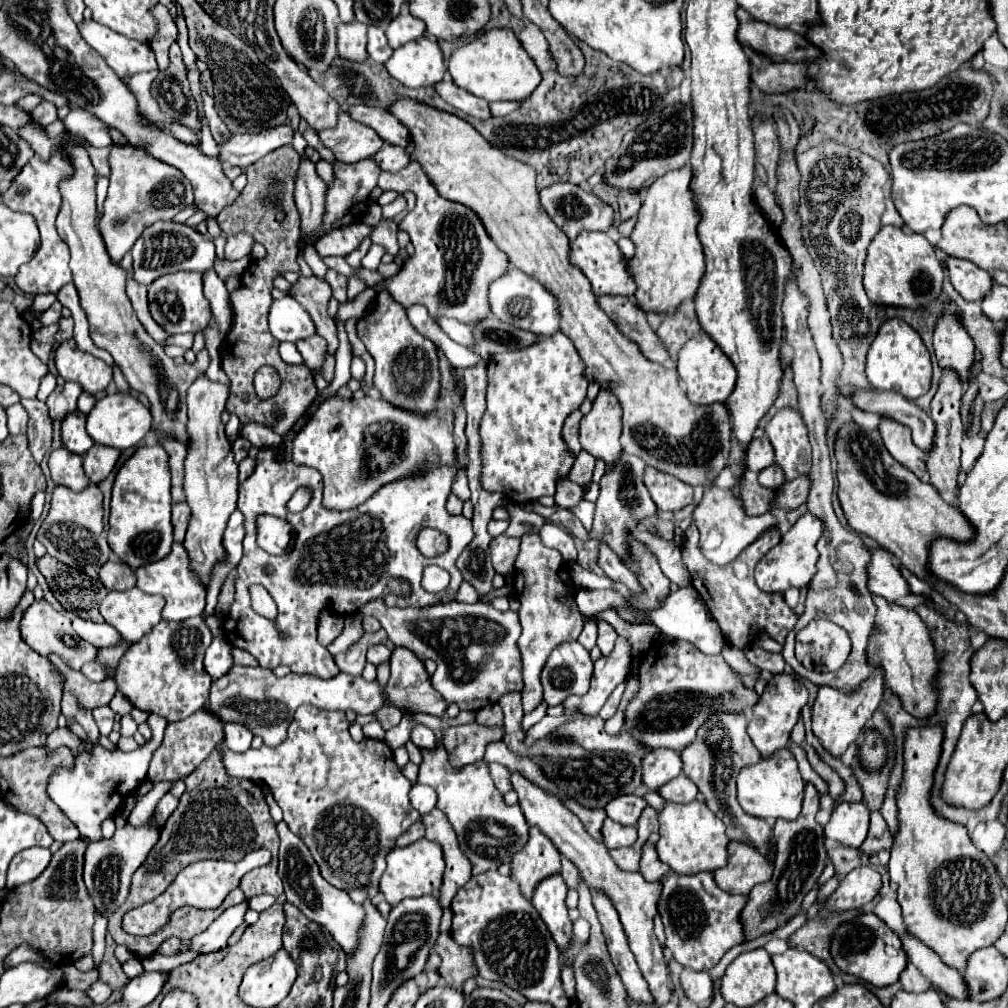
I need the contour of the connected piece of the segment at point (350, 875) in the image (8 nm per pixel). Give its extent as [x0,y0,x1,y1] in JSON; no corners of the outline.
[224,704,420,904]

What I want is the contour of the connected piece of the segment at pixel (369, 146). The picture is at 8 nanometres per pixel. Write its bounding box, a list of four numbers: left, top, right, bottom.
[316,114,382,162]

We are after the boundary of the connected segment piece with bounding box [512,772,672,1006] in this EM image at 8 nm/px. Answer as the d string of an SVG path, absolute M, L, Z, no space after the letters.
M512 772L512 784L514 790L520 798L520 806L522 812L526 816L526 822L530 826L538 826L558 848L560 854L566 856L572 864L576 864L576 868L580 870L582 878L588 884L598 884L598 888L602 888L604 892L610 892L610 898L614 900L614 906L618 908L624 932L630 940L630 950L636 956L636 962L642 970L644 980L648 982L648 990L656 1002L656 1006L662 1006L666 1002L670 1002L672 998L672 990L670 990L670 976L668 976L668 966L666 960L662 956L662 946L654 934L654 916L656 916L656 900L658 900L658 892L662 884L648 884L640 872L624 872L620 870L608 848L594 840L584 824L554 796L550 796L546 790L542 790L540 786L532 784L530 780L526 780L524 776L520 776L518 772Z

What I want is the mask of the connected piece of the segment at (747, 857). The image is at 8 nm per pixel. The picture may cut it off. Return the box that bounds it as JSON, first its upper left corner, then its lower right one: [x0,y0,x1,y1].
[714,842,772,896]

